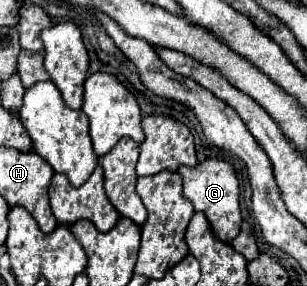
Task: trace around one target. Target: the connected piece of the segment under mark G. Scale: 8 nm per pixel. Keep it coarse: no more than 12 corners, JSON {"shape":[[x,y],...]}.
{"shape":[[210,157],[178,169],[196,211],[230,243],[242,223],[230,163]]}

